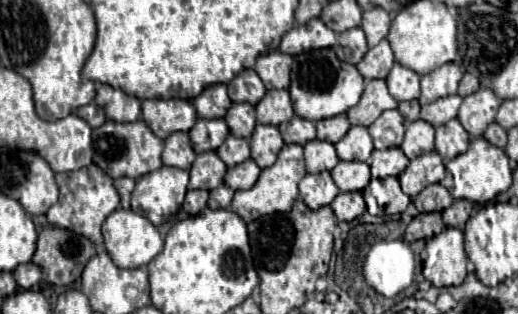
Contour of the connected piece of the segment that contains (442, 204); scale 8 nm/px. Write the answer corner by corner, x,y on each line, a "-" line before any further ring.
427,185
415,199
415,207
419,213
429,213
429,211
443,211
449,205
453,205
453,197
451,193
443,187
443,185

